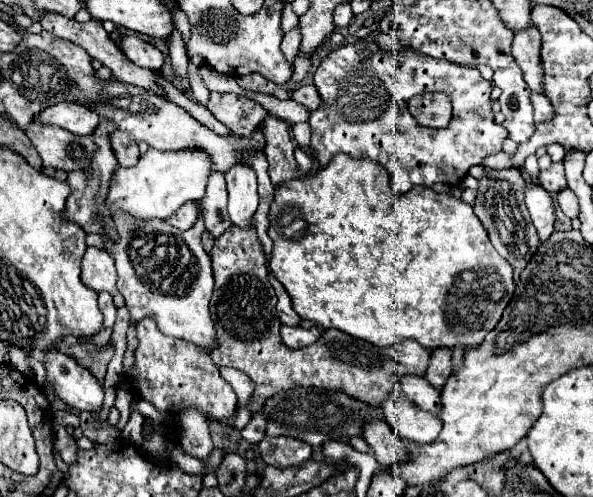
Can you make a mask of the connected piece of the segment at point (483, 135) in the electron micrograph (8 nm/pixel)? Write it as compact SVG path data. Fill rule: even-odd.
M372 40L346 44L322 60L314 84L322 96L322 106L310 116L310 154L322 168L338 152L352 158L370 158L390 172L396 196L414 186L430 188L436 182L458 186L468 168L500 152L502 140L508 136L504 126L492 118L492 82L484 80L474 68L432 60L420 56L420 52L390 52L378 48ZM432 90L448 92L452 98L452 120L442 130L420 126L406 106L412 96Z

